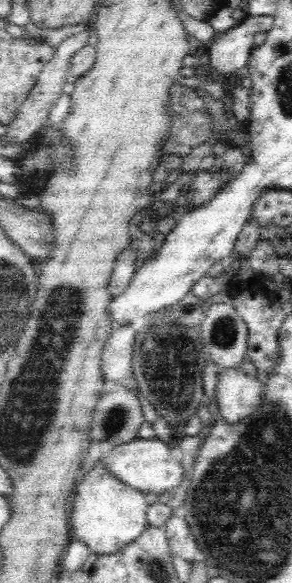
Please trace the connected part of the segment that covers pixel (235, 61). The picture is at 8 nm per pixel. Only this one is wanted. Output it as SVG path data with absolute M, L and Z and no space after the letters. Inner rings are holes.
M250 16L224 33L216 33L206 45L210 55L208 68L217 74L243 73L249 62L256 33L267 33L273 26L272 16Z

